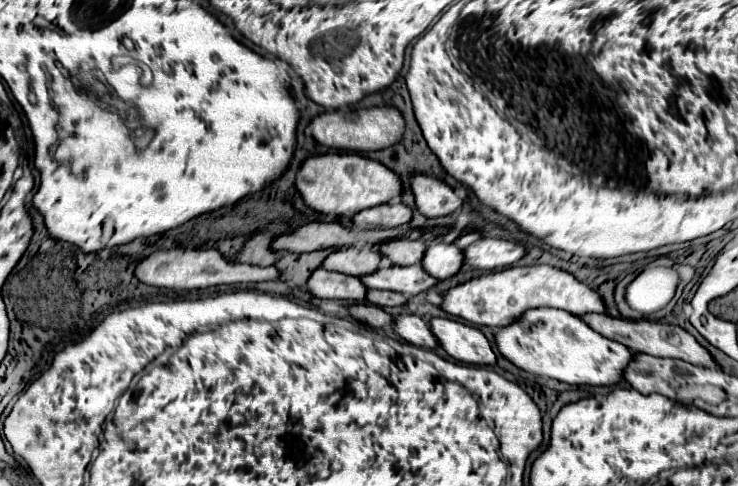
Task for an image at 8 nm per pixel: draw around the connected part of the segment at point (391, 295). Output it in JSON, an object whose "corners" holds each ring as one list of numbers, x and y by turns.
{"corners":[[368,289,366,291,366,301,376,305,376,307,396,307,406,301,404,295,396,291,378,291,378,289]]}

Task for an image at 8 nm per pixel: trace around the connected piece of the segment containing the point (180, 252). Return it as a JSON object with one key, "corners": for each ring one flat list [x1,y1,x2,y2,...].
{"corners":[[164,249,156,251,150,257,142,259,136,269,134,277,140,283,152,287,166,287,166,289,204,289,216,285,230,285,230,283,256,283,256,281,270,281,278,277,278,269,270,267,256,267,244,263,232,263,222,257,216,249]]}

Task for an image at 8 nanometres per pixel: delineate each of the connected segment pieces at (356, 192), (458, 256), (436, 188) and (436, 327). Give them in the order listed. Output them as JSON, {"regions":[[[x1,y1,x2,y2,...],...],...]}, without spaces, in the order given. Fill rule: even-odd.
{"regions":[[[326,153,308,157,294,179,296,191,302,195,302,201,318,211,332,215,354,215,362,209,370,209,392,199,400,199,402,185,396,173,386,169,382,163,366,159,356,153]],[[440,241,436,245,428,245,420,265,428,275,434,275,436,279,446,279,460,271,462,257,462,249,458,249,454,243]],[[412,175,412,193,416,197,416,207,426,217,444,217,454,213,462,201,458,195,444,183,430,175]],[[438,317,430,321,430,331,434,331,438,345,456,361,472,365,496,363,496,355,490,349,488,339,476,327,448,317]]]}

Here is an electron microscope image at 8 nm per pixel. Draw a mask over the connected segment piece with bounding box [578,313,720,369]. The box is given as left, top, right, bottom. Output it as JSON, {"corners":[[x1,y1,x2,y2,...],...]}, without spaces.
{"corners":[[586,313,586,315,578,315,578,317,582,317,582,321,588,327,592,327,596,333,626,345,634,353,648,353,648,355,654,355,654,357,674,357,674,359,688,361,692,365,704,365,704,367,710,367,710,369,720,369,718,363,712,359,712,355,682,327,668,325,668,323,658,323,658,321,648,321,648,319,642,319,642,321,616,319,616,317,600,315,600,313]]}

